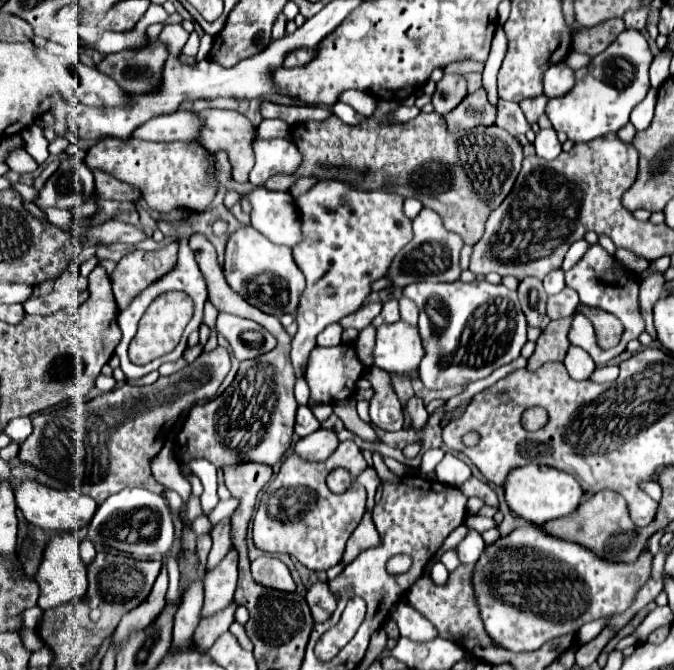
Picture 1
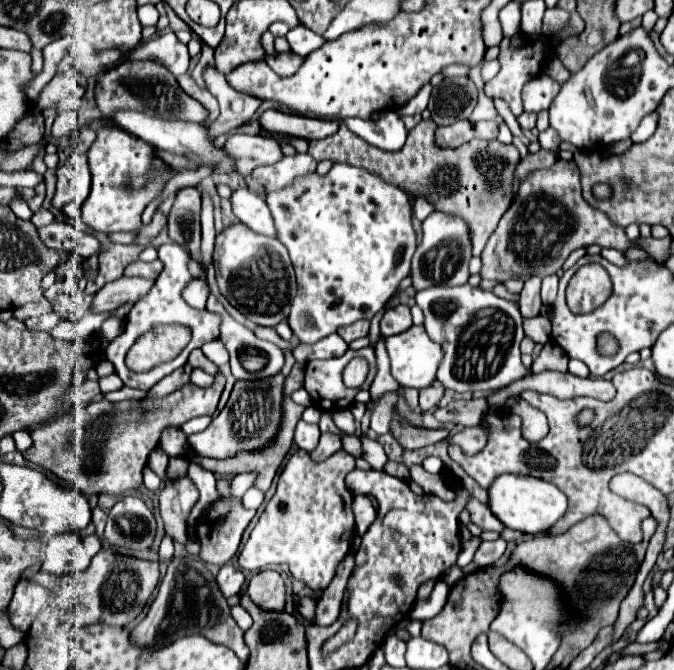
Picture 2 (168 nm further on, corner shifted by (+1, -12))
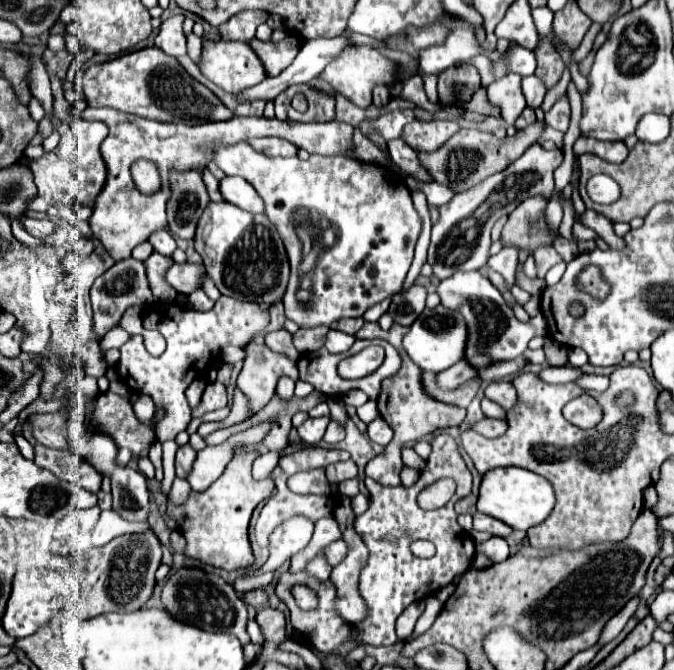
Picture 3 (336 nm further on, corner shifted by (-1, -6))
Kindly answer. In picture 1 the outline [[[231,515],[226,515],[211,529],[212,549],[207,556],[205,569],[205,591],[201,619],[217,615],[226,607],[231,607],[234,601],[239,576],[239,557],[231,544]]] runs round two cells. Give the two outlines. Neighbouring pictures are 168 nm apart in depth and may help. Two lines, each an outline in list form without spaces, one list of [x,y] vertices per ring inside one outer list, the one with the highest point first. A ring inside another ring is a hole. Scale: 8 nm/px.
[[[226,515],[221,522],[218,522],[218,524],[211,529],[209,536],[211,536],[213,540],[213,545],[207,556],[207,564],[205,565],[207,571],[214,570],[214,567],[218,566],[222,562],[222,559],[233,549],[230,531],[231,515]]]
[[[231,549],[214,570],[207,571],[205,574],[201,619],[209,619],[209,616],[219,614],[233,604],[239,576],[238,561],[236,550]]]

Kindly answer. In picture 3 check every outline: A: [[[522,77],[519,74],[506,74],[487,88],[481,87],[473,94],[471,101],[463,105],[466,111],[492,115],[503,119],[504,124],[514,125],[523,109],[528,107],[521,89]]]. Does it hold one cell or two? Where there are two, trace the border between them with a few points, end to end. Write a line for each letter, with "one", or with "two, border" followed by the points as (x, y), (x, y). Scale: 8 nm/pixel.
A: two, border (486, 88), (487, 99), (499, 110), (500, 116)

